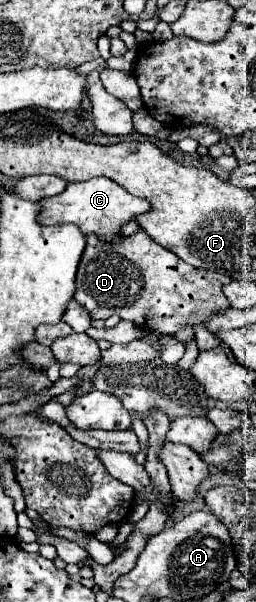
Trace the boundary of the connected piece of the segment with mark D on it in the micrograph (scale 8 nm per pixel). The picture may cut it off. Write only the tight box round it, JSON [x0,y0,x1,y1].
[73,230,231,334]

